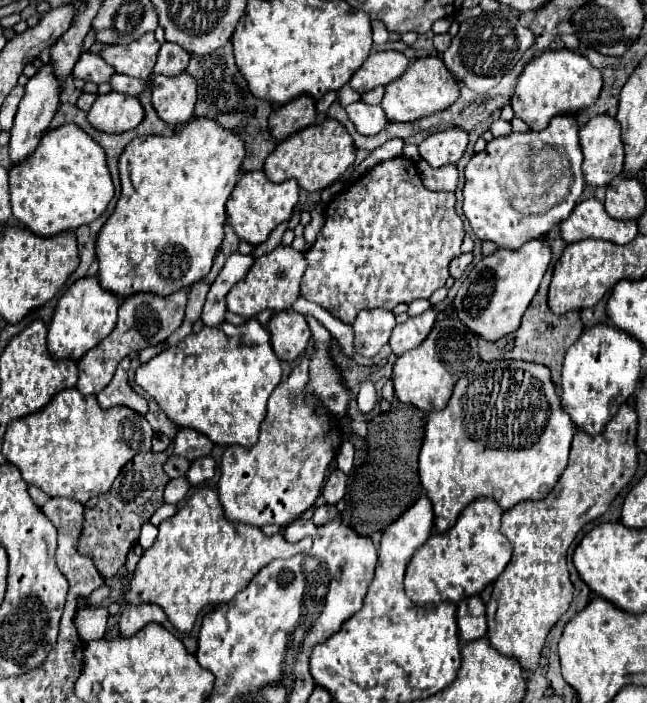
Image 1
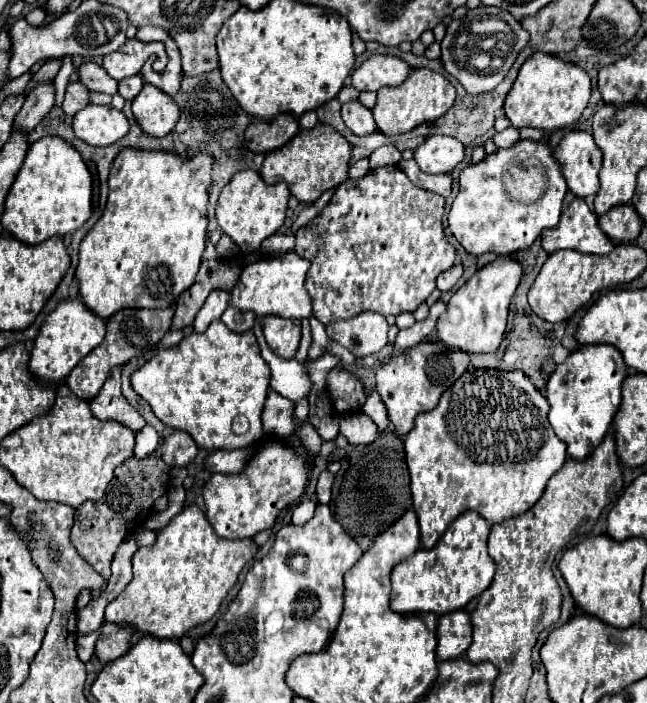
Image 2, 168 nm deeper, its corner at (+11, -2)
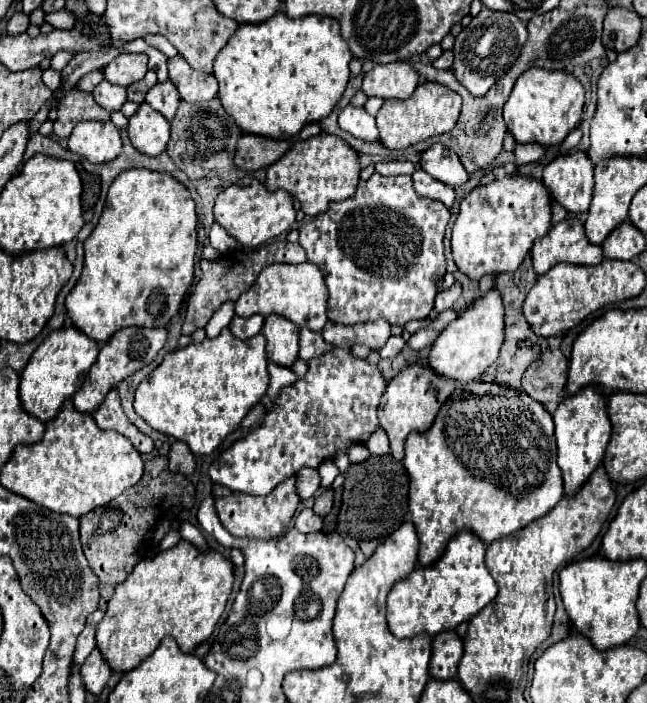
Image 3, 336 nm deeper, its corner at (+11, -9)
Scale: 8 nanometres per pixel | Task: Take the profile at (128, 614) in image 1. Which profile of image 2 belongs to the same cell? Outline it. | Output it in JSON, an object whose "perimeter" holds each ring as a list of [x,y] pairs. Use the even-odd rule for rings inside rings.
{"perimeter":[[[106,622],[102,628],[102,638],[96,642],[96,656],[102,664],[108,664],[110,660],[120,658],[132,644],[136,630],[130,624],[118,626],[112,622]]]}

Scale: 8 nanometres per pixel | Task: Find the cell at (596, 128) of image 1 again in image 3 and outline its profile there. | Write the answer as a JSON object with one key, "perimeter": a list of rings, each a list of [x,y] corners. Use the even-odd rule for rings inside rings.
{"perimeter":[[[582,151],[558,155],[544,167],[542,183],[568,213],[584,213],[592,201],[594,165]]]}

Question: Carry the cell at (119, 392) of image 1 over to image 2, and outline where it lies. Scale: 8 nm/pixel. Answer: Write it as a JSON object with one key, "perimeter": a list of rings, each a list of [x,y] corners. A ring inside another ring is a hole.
{"perimeter":[[[120,366],[112,368],[100,392],[90,400],[90,410],[100,420],[116,420],[128,426],[130,430],[138,432],[144,428],[144,418],[136,408],[128,404],[120,390]]]}

